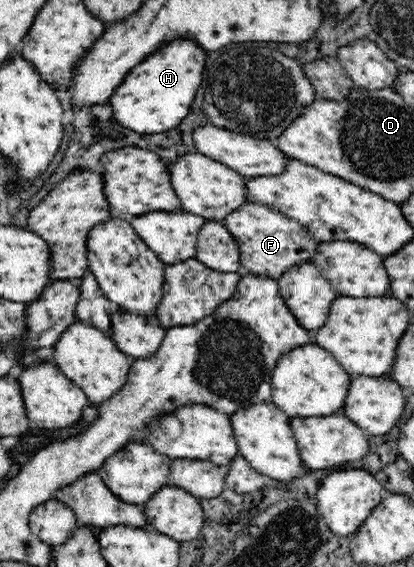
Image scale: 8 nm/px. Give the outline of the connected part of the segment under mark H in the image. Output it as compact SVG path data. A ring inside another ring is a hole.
M177 41L169 49L161 49L153 57L141 61L133 67L129 77L117 87L115 95L109 99L114 121L127 130L137 133L161 133L179 125L189 113L197 89L203 91L203 71L205 71L205 51L189 41Z

